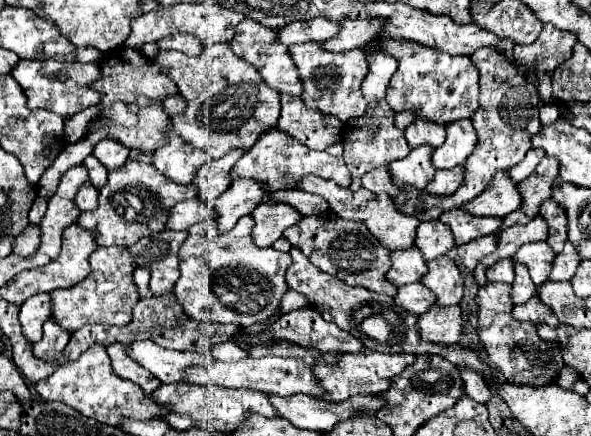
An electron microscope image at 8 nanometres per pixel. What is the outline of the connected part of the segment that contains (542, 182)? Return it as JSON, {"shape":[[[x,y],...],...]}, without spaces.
{"shape":[[[545,156],[539,166],[535,168],[535,172],[525,178],[519,184],[521,196],[523,196],[523,208],[505,216],[505,228],[509,224],[517,224],[517,222],[525,222],[525,220],[533,220],[533,216],[539,214],[539,206],[551,198],[553,192],[553,184],[559,176],[559,162]]]}

